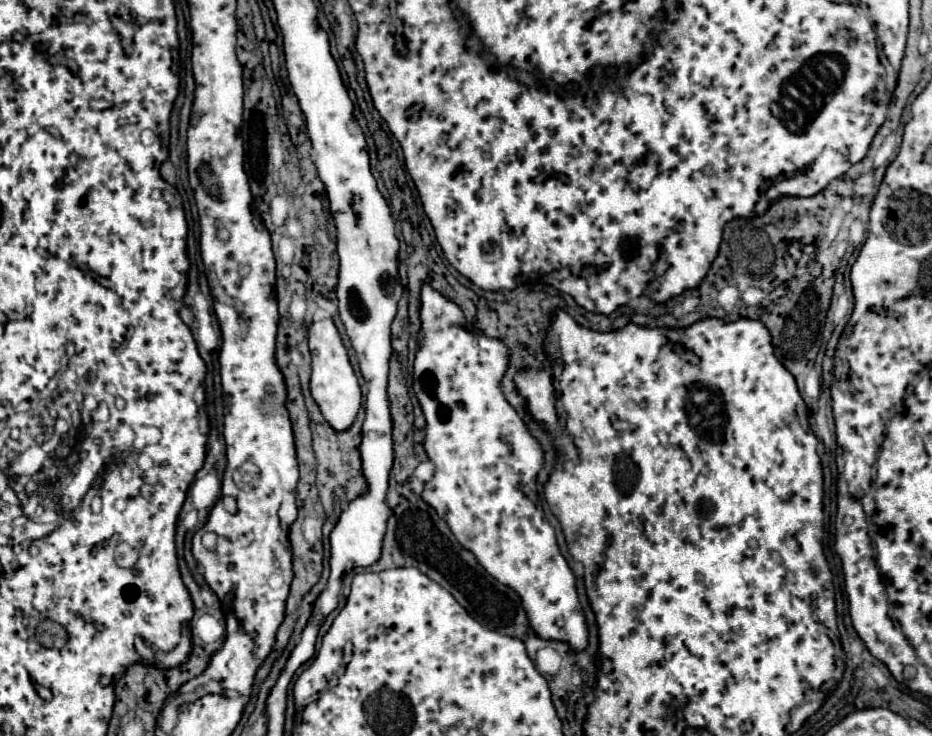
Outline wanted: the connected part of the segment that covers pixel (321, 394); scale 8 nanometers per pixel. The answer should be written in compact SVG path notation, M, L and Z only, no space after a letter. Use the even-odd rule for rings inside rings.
M321 319L309 325L309 349L311 349L311 365L313 365L311 383L309 383L311 395L315 403L319 405L327 423L335 431L345 431L351 427L361 407L361 389L359 389L357 377L347 357L347 349L339 337L339 331L333 319Z

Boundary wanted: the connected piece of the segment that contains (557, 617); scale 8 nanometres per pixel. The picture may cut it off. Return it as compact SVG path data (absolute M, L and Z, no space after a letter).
M421 285L419 297L423 337L419 337L413 363L413 391L427 421L423 447L429 461L435 465L435 475L425 483L421 497L439 513L457 541L477 557L491 577L519 593L537 637L563 641L575 653L585 651L589 629L577 597L575 575L559 551L555 531L543 515L537 493L537 475L545 465L545 451L529 433L527 423L519 417L515 407L503 397L501 381L509 367L509 345L503 339L487 337L483 331L467 325L459 305L447 301L447 297L431 289L431 285Z

